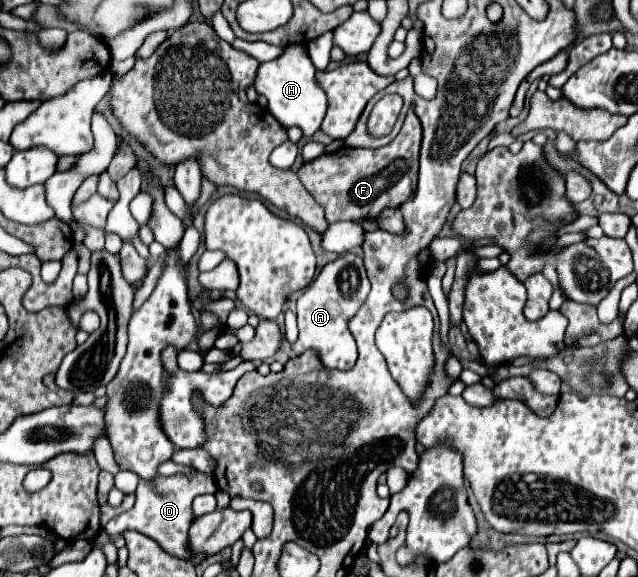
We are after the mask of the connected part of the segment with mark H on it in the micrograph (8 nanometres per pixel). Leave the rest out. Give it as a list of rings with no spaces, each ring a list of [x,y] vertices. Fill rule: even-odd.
[[[288,45],[284,47],[284,53],[280,57],[262,63],[254,79],[256,91],[268,99],[268,111],[278,119],[278,123],[282,123],[284,127],[298,125],[306,137],[314,135],[320,129],[326,113],[326,95],[318,87],[314,73],[316,67],[310,61],[306,45]]]

